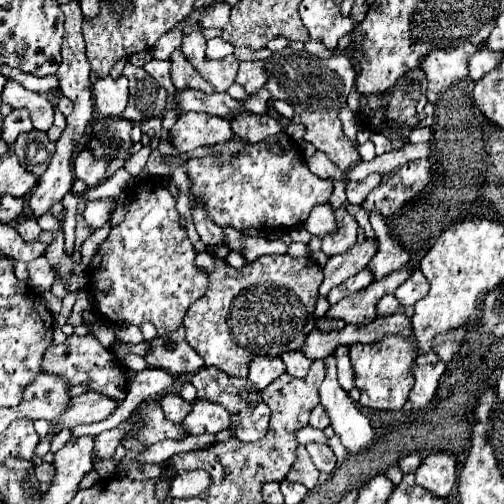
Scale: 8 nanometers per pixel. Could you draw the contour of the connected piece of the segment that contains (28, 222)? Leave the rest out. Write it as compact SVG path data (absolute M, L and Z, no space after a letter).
M21 218L19 224L17 224L17 232L21 234L21 238L25 242L37 240L41 236L41 228L39 228L39 224L37 224L35 218Z

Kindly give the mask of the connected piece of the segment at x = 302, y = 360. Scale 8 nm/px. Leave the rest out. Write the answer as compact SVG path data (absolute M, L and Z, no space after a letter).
M283 352L283 354L281 354L281 360L283 360L285 366L287 366L287 374L297 376L297 378L307 376L309 366L311 366L311 360L305 358L301 352Z

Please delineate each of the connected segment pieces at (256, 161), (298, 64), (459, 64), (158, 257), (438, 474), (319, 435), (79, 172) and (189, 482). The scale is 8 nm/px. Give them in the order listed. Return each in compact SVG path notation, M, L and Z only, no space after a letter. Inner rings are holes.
M285 132L257 144L243 144L241 138L235 136L235 140L215 146L217 156L191 158L185 162L185 168L195 194L205 200L215 224L233 226L237 230L295 228L307 220L315 204L327 202L333 192L333 182L315 176L297 148L299 144ZM233 152L239 154L231 158Z
M287 46L265 60L265 72L265 88L271 92L271 100L285 100L295 108L301 124L305 126L307 142L325 152L339 168L347 168L359 160L357 144L351 144L351 140L347 140L339 122L339 110L347 106L347 96L355 86L355 70L347 56L339 54L319 60L307 54L307 50L295 50Z
M465 44L461 48L445 48L445 50L433 50L427 54L421 62L421 70L427 78L427 100L431 104L437 104L437 98L441 90L455 86L463 78L467 78L467 62L473 52L477 52L481 46Z
M149 182L149 184L143 184L143 186L139 186L139 188L135 188L135 198L133 198L133 202L131 202L131 206L129 206L129 212L127 212L125 220L123 220L119 226L115 226L115 228L111 230L109 238L99 246L99 250L97 250L95 258L93 258L93 262L89 264L89 280L91 280L91 282L89 282L89 292L91 292L91 296L93 296L95 310L97 310L99 316L105 318L107 322L127 322L127 324L135 324L135 326L141 326L143 322L151 322L151 324L155 324L157 334L159 334L159 336L165 336L169 330L175 330L175 328L183 322L183 316L185 316L187 308L191 306L191 302L195 302L195 300L197 300L199 296L203 296L203 292L207 290L209 276L207 276L205 270L201 270L201 268L195 266L195 256L197 256L197 250L193 248L191 240L187 238L187 228L179 224L179 212L177 212L177 208L175 208L175 198L171 196L171 192L169 192L167 188L163 188L163 184L151 184L151 182Z
M429 454L421 468L417 470L417 484L433 492L439 498L445 498L455 484L455 456L451 454Z
M309 425L297 431L296 438L299 445L304 446L313 441L321 444L327 444L328 441L323 431L311 428Z
M83 150L75 160L75 178L83 180L89 188L103 184L109 170L109 158L93 158L89 150Z
M187 470L187 472L179 472L179 474L173 476L171 494L173 494L175 498L197 496L197 494L205 492L209 484L211 484L211 476L209 476L205 470Z

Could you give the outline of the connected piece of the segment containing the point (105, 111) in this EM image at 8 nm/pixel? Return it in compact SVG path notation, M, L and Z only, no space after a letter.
M97 78L93 84L93 98L95 98L95 110L101 116L119 116L127 106L127 78Z

